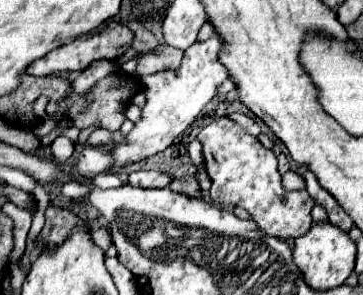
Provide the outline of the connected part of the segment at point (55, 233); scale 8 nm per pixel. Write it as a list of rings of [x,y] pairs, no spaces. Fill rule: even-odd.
[[[49,205],[45,209],[45,227],[41,229],[37,239],[43,245],[59,245],[61,241],[65,241],[65,237],[71,233],[75,225],[83,225],[83,223],[85,223],[83,219],[69,213],[67,209]]]

